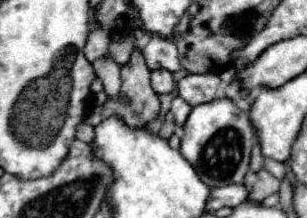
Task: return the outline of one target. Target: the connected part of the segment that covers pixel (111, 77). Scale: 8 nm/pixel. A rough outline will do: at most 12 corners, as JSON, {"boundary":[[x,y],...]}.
{"boundary":[[113,60],[93,64],[109,98],[119,98],[119,66]]}

